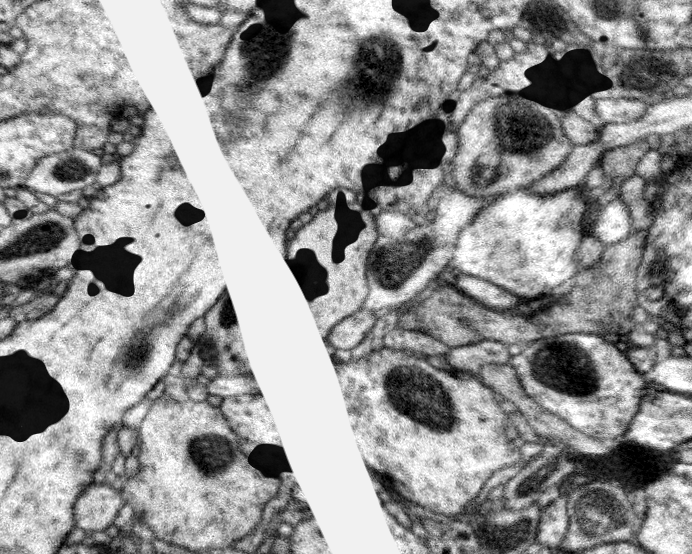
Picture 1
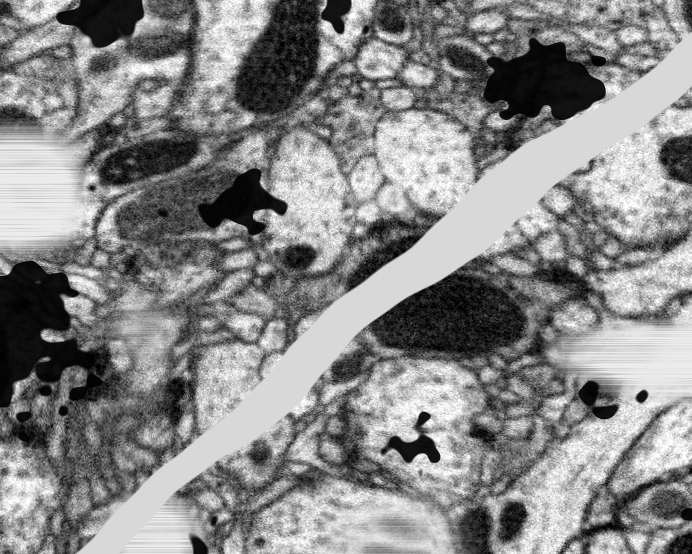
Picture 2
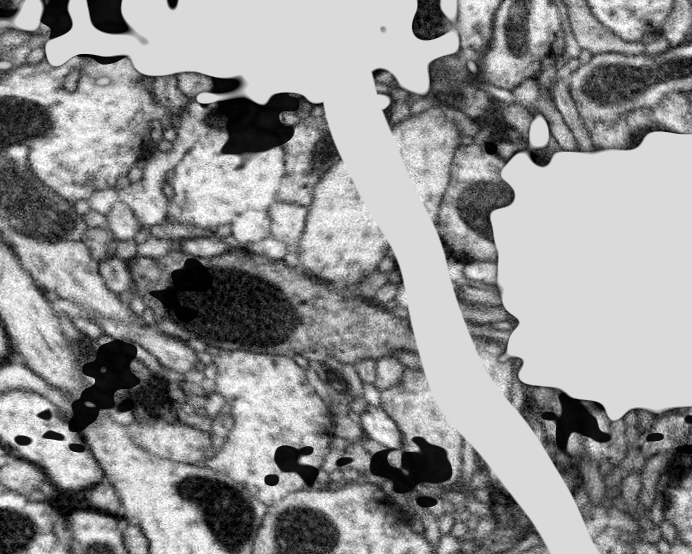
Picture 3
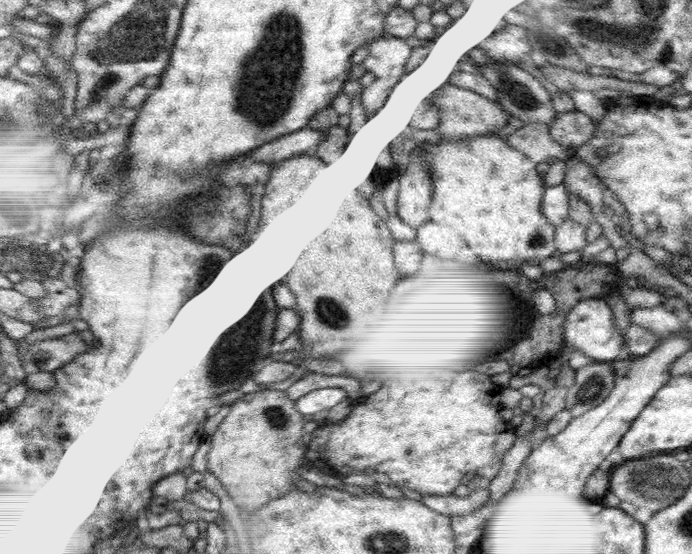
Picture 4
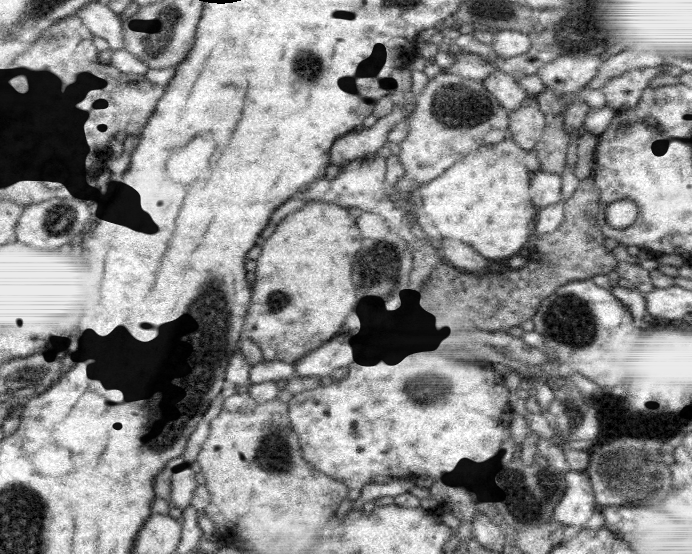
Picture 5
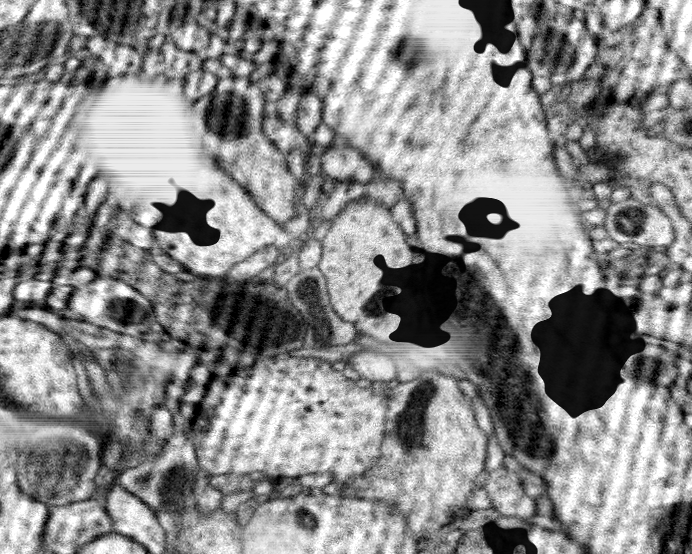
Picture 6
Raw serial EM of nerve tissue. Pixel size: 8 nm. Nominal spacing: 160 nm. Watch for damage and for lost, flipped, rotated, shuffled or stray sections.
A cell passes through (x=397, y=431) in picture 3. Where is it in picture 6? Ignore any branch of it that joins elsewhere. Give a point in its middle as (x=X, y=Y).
(x=372, y=365)

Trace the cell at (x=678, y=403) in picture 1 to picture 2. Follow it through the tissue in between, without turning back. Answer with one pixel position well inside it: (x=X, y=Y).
(x=680, y=441)

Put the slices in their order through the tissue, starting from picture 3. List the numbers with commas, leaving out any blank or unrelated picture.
3, 2, 4, 6, 5, 1

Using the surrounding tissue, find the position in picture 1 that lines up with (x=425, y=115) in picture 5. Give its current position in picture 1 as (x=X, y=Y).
(x=484, y=127)

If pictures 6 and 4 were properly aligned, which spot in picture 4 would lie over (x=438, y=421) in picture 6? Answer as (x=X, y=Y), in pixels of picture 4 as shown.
(x=253, y=439)

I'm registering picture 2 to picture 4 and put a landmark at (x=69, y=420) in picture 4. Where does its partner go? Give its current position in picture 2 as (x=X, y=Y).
(x=91, y=419)

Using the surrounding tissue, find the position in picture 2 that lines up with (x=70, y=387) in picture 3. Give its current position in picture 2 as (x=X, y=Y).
(x=632, y=410)

